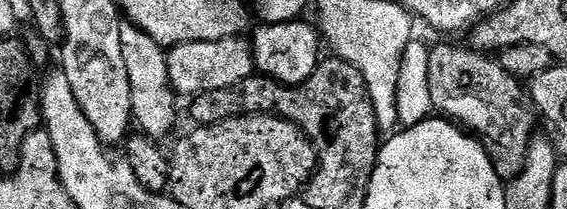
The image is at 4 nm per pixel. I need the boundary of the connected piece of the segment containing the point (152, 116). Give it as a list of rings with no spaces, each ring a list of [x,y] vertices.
[[[128,18],[121,19],[121,56],[130,82],[131,115],[138,129],[154,140],[162,140],[175,124],[177,96],[171,88],[166,51]]]

